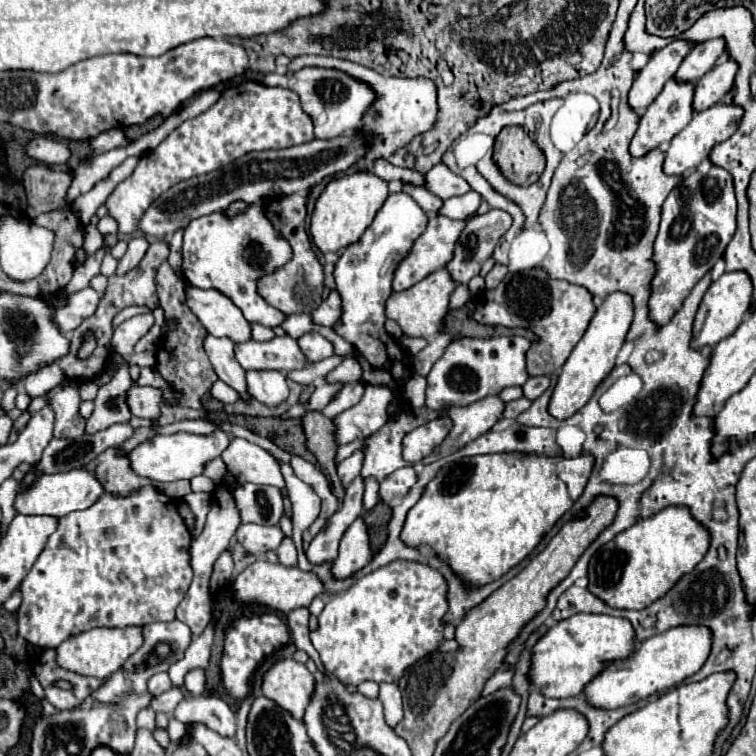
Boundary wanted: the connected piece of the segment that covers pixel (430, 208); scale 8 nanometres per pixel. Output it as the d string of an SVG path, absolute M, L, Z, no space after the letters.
M404 182L404 184L402 184L402 190L404 190L406 194L410 194L410 196L422 206L422 210L426 210L428 214L436 214L436 212L440 210L440 206L442 206L442 200L440 200L438 196L430 194L424 186L414 186L414 184Z

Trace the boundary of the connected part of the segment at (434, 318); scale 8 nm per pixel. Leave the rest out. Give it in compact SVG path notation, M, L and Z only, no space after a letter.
M444 268L436 270L426 278L422 278L418 284L402 292L392 292L392 296L386 300L386 316L390 320L396 320L406 336L434 338L438 336L438 330L444 322L444 316L448 312L448 298L454 288L456 288L456 282L452 280L452 276Z

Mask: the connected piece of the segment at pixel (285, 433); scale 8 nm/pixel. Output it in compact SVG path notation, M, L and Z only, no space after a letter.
M244 418L246 428L256 432L258 436L270 438L282 450L302 456L308 462L316 464L316 458L306 448L306 438L300 426L300 420L280 420L280 418Z

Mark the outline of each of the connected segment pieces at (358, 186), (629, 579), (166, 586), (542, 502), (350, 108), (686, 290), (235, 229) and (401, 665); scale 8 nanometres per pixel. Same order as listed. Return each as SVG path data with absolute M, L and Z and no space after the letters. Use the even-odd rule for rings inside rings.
M354 172L340 178L332 178L320 198L316 200L316 208L310 220L310 232L314 244L326 252L340 252L348 244L360 240L364 230L372 224L376 212L382 208L388 198L388 182L378 178L372 172Z
M664 508L620 532L596 552L588 566L588 590L612 608L642 610L662 598L684 574L694 570L708 552L708 546L708 530L698 524L686 508Z
M144 486L138 492L134 492L130 496L124 496L124 498L104 492L102 498L98 498L98 502L92 504L90 508L80 510L80 512L70 512L70 514L58 518L56 532L48 538L46 548L42 550L42 554L38 556L38 560L34 562L32 570L28 572L28 576L24 578L24 582L20 586L20 590L22 590L22 606L18 608L18 634L26 642L32 642L32 644L36 644L40 648L56 648L66 638L70 638L74 634L80 634L80 632L86 632L86 630L92 630L92 628L98 628L98 626L102 626L102 628L126 628L126 626L146 626L150 622L174 620L174 610L182 602L182 598L184 598L184 594L186 594L186 590L188 590L188 586L192 582L190 552L188 552L190 550L190 542L192 542L192 536L190 536L182 516L178 514L176 500L168 498L166 494L158 492L156 488Z
M488 454L462 458L456 464L440 468L440 472L428 482L422 498L410 508L400 538L412 548L422 544L430 546L434 554L438 554L442 562L448 562L454 574L458 574L458 578L470 588L486 586L520 564L540 544L562 514L580 498L592 468L594 456L590 454L580 454L578 458L546 458L536 454Z
M302 68L294 74L278 74L270 72L266 74L264 86L282 86L288 90L294 90L300 96L302 110L312 118L314 124L314 136L322 140L330 140L336 136L342 136L350 130L356 130L360 126L360 120L368 106L374 102L374 92L364 84L340 70L330 68Z
M712 166L706 174L694 170L682 178L682 182L668 194L662 206L660 230L654 240L654 282L650 282L648 314L650 320L662 328L682 308L682 302L694 288L694 284L712 270L718 258L722 258L728 242L736 230L736 198L732 176Z
M250 204L242 214L228 216L214 212L194 218L184 230L182 244L182 276L196 288L212 288L226 294L244 314L248 322L258 322L268 328L280 326L286 318L280 310L266 304L256 292L256 280L284 266L292 258L290 244L274 230L258 204Z
M392 562L356 580L346 592L328 598L318 616L318 628L310 630L310 642L318 650L324 668L336 674L344 684L356 686L364 680L398 682L408 666L442 644L442 618L446 610L446 582L438 570L418 562Z

